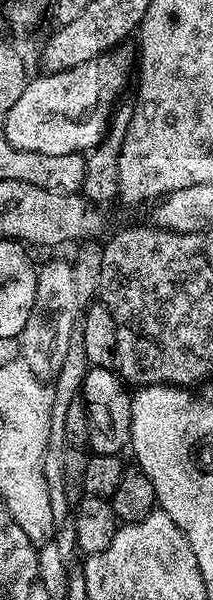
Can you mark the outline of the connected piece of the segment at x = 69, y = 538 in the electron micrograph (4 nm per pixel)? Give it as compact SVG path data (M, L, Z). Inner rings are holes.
M74 329L68 344L68 351L64 356L63 367L52 382L53 400L49 412L49 434L46 437L44 460L42 461L42 479L44 485L44 500L48 513L48 520L52 522L54 534L52 540L59 549L60 556L65 562L71 563L74 554L77 555L77 542L75 540L75 528L72 521L72 502L67 496L66 473L64 466L64 429L65 417L68 416L68 409L71 404L77 401L81 395L84 376L89 370L87 353L84 352L83 334L81 329Z

